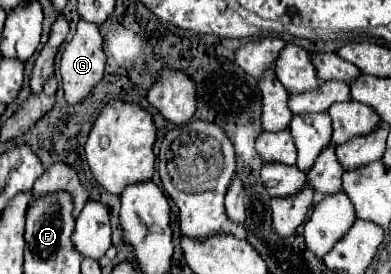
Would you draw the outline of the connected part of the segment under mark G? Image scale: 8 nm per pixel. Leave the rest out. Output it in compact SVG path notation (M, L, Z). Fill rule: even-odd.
M81 19L77 23L77 31L75 31L73 39L67 43L67 47L61 55L61 65L59 65L67 103L73 105L73 103L83 101L89 95L89 91L101 81L103 69L105 69L105 53L103 53L103 37L101 37L99 25Z

